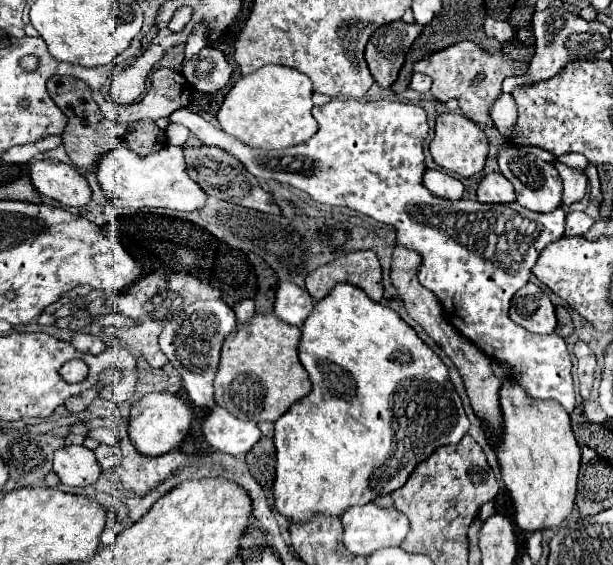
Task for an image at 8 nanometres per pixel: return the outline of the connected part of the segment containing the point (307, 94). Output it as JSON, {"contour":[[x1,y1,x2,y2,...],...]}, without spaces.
{"contour":[[267,64,253,74,241,76,225,96,217,120,221,128,241,142,265,150,281,150,309,140,317,132,311,116,311,80,295,68]]}

